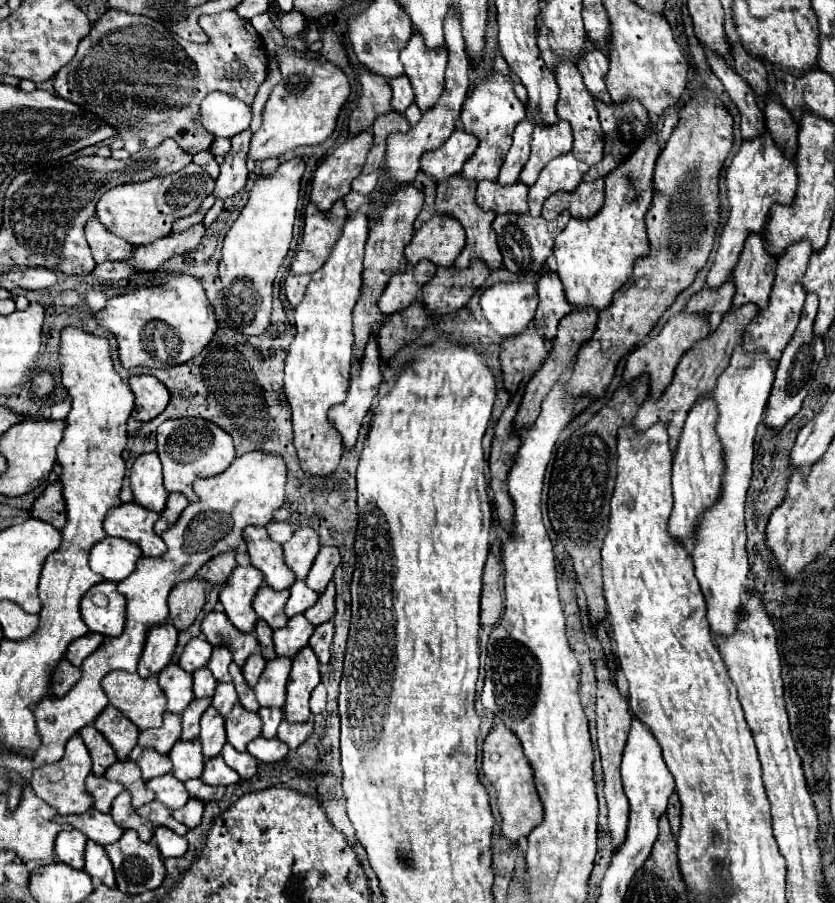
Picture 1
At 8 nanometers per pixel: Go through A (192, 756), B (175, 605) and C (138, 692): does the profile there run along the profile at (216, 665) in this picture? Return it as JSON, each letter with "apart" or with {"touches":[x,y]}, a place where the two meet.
{"A":"apart","B":"apart","C":"apart"}

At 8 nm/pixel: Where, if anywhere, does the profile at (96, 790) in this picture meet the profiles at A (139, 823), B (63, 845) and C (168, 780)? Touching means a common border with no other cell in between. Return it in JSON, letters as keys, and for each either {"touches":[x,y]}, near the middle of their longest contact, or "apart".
{"A":{"touches":[113,800]},"B":"apart","C":"apart"}

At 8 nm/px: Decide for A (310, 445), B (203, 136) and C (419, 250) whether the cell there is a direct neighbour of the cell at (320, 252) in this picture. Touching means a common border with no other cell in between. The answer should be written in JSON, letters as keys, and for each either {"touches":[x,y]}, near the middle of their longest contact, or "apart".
{"A":{"touches":[332,247]},"B":"apart","C":"apart"}

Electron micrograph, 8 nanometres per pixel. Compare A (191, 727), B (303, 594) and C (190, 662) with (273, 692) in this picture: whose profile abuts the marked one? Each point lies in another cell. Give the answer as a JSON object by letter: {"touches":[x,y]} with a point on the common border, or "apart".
{"A":"apart","B":"apart","C":"apart"}

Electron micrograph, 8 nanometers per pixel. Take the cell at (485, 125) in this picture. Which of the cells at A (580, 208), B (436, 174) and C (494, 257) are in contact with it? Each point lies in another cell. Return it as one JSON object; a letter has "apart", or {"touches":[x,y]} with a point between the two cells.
{"A":"apart","B":{"touches":[474,151]},"C":{"touches":[467,178]}}

